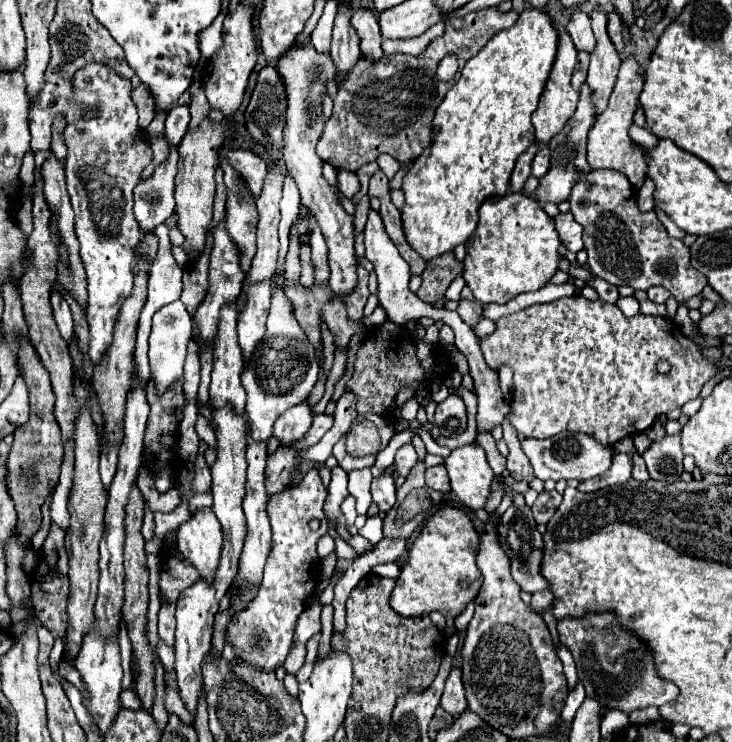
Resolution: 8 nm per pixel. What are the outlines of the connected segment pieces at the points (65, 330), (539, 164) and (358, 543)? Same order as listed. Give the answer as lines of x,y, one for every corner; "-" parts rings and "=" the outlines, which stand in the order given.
54,288
54,290
52,290
50,304
52,304
54,318
56,318
56,324
58,324
58,330
60,330
62,338
64,338
66,342
70,342
70,338
72,338
72,334
74,334
72,312
70,312
70,306
68,306
68,302
64,300
64,296
60,294
60,290
58,290
58,288
=
540,146
540,150
532,160
532,176
542,178
548,172
548,168
550,168
550,152
546,146
=
356,534
352,540
350,540
350,546
358,552
358,554
366,554
366,552
370,552
374,546
364,538
364,536
360,536
360,534

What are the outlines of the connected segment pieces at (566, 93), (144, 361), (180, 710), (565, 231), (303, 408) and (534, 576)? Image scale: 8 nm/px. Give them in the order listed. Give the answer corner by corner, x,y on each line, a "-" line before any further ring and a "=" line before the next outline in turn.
554,22
554,26
558,28
558,34
560,34
558,62
554,64
554,68
550,72
550,80
546,82
546,88
544,88
544,92
540,96
540,104
538,104
536,112
532,114
532,124
536,128
536,142
538,144
548,144
552,136
556,136
558,132
564,130
564,126
570,120
570,116
574,116
576,104
578,104
578,98
580,98
580,94
570,86
570,76
572,76
574,66
576,66
576,54
578,54
578,50
574,48
574,42
570,40
570,34
566,34
556,22
=
160,224
154,232
158,232
158,242
160,242
160,248
158,248
158,256
150,268
150,280
148,280
148,300
142,308
142,314
140,314
140,322
138,322
138,340
136,340
135,347
135,362
137,364
136,373
138,380
143,384
148,382
150,378
150,368
148,368
148,336
150,336
150,324
152,324
152,316
156,310
160,310
162,306
166,306
168,302
174,302
180,298
182,294
182,268
176,264
172,252
170,252
170,240
168,240
168,226
166,224
=
166,686
166,710
178,714
186,724
190,724
190,726
194,724
194,716
184,708
184,702
180,700
178,692
174,692
174,690
168,688
168,686
=
570,212
558,214
554,220
556,220
556,230
558,230
558,234
560,234
562,244
564,244
570,252
582,250
582,248
584,248
584,242
582,242
582,226
570,216
=
308,404
294,406
276,420
274,438
280,442
280,446
290,446
308,432
310,424
312,424
312,412
=
504,488
504,494
508,494
512,498
512,506
504,514
500,514
500,518
496,522
496,530
498,530
500,548
510,558
512,578
524,592
534,594
538,590
546,590
546,588
550,588
550,582
542,576
542,570
540,570
542,568
542,554
544,554
544,538
536,530
536,520
532,516
532,508
524,502
522,494
518,494
510,488

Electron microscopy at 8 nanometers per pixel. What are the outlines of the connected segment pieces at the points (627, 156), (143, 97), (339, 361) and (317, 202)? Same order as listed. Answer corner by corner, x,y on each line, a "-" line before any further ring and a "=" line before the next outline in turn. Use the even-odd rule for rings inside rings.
630,56
620,66
608,108
602,112
602,116
598,116
596,124
592,126
592,130
588,134
588,164
590,164
590,168
614,168
618,172
624,172
636,190
642,186
648,166
642,156
642,150
630,138
628,130
634,124
634,112
638,108
638,96
642,92
642,84
644,84
644,76
640,74
640,64
634,56
=
140,84
138,88
132,90
132,98
138,106
138,114
140,114
140,120
138,120
138,126
142,130
146,130
146,126
152,122
154,118
154,100
152,96
148,94
148,88
144,84
=
330,302
324,308
324,320
334,336
334,368
328,374
328,380
325,382
325,393
322,399
314,406
313,413
319,414
325,411
327,404
334,394
334,386
336,382
342,378
344,370
346,370
346,350
348,350
348,342
350,336
364,330
362,324
348,320
346,316
346,308
342,302
=
312,44
294,46
278,60
278,70
286,80
288,92
288,112
286,112
286,128
284,128
284,162
288,166
288,174
296,180
302,204
316,218
322,234
328,242
328,264
330,264
330,288
336,294
348,294
356,286
356,258
354,258
354,226
352,216
344,212
334,194
334,188
322,178
322,160
316,156
316,142
322,134
322,94
326,80
334,78
334,66
330,56
322,56
314,50

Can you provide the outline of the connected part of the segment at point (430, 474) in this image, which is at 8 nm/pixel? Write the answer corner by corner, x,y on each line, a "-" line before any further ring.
440,464
440,466
428,468
428,470
426,470
426,484
428,484
432,490
450,492
450,480
448,480
446,466
444,466
444,464

